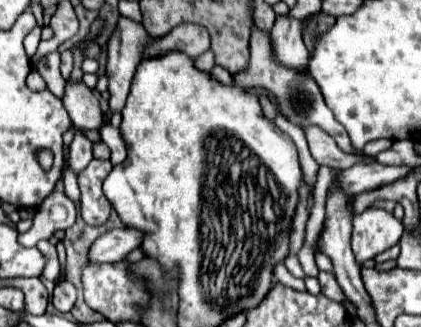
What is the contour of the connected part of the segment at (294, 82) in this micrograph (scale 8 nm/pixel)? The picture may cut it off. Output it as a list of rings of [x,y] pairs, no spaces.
[[[256,27],[252,29],[252,37],[250,37],[250,65],[244,73],[238,73],[234,77],[234,83],[238,87],[264,87],[268,91],[272,91],[278,99],[280,111],[296,125],[304,127],[304,125],[320,125],[326,133],[330,133],[334,137],[336,143],[340,143],[340,147],[348,153],[354,155],[364,155],[362,151],[356,151],[348,139],[348,133],[342,129],[342,125],[332,117],[332,111],[324,105],[324,97],[316,85],[316,81],[312,81],[312,77],[292,77],[292,73],[288,73],[288,69],[280,69],[280,65],[276,65],[272,61],[272,51],[270,51],[270,35],[258,31]]]

